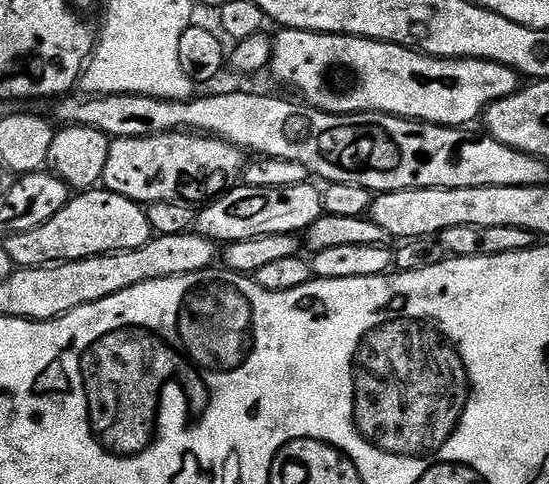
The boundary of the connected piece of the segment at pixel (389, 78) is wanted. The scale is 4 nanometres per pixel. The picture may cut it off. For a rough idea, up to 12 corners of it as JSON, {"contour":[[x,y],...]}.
{"contour":[[281,30],[271,74],[324,114],[465,128],[522,75]]}

